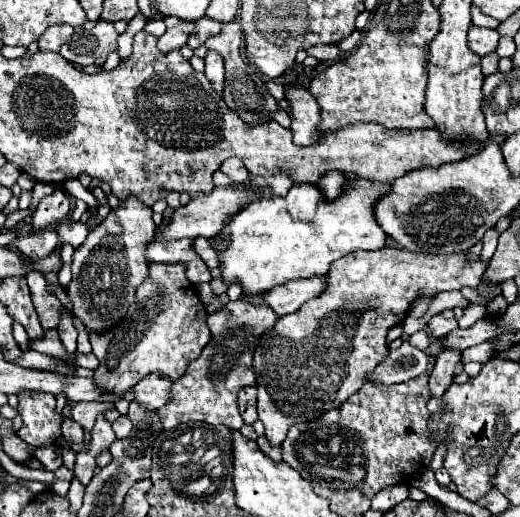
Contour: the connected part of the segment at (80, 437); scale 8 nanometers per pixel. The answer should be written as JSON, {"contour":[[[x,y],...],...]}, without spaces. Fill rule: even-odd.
{"contour":[[[64,417],[60,431],[62,431],[64,441],[68,441],[68,443],[84,443],[84,429],[74,419]]]}

